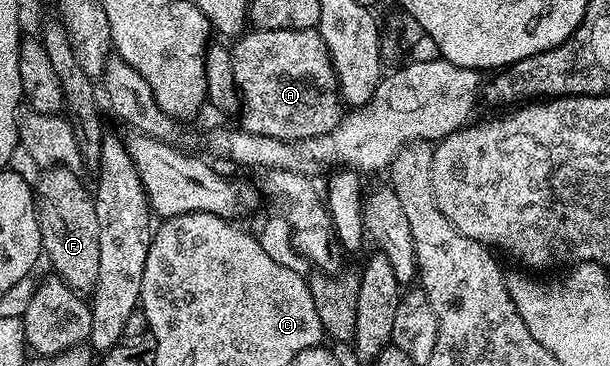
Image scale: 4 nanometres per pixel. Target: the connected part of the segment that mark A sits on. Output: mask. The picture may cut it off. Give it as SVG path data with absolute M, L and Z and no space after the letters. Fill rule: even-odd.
M252 29L237 38L230 50L234 84L239 89L242 104L238 123L244 131L281 141L299 141L327 134L339 125L344 107L338 91L338 77L327 45L317 29Z

